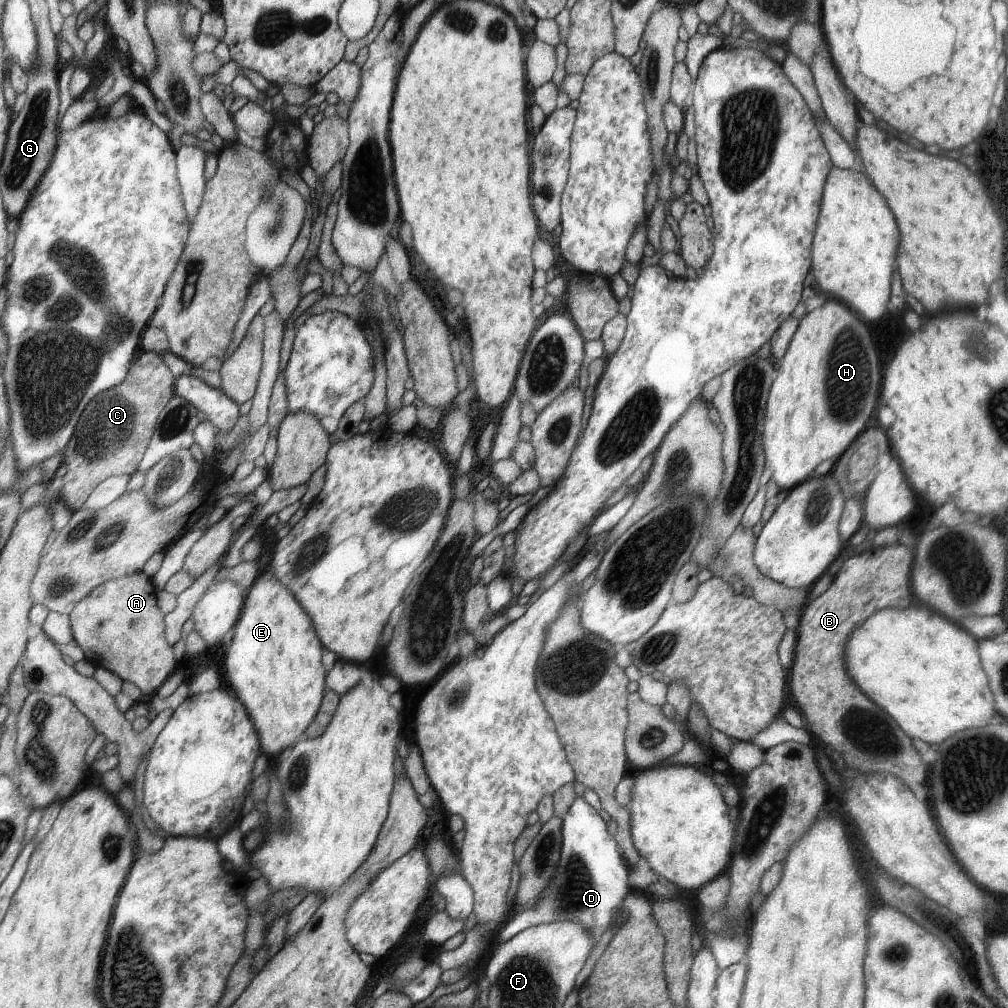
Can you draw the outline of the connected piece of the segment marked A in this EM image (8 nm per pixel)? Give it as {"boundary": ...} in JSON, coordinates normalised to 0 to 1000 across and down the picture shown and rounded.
{"boundary":[[[143,565],[140,567],[133,567],[131,570],[109,575],[107,578],[101,579],[99,582],[95,583],[91,589],[85,591],[85,594],[82,594],[76,600],[76,603],[69,610],[71,613],[71,620],[75,636],[84,647],[86,652],[85,655],[94,659],[94,661],[97,663],[103,663],[107,666],[111,666],[111,668],[114,668],[123,676],[129,676],[129,678],[133,679],[133,681],[136,681],[139,684],[141,689],[155,688],[156,684],[160,682],[160,680],[164,678],[166,674],[168,674],[169,669],[172,669],[174,663],[178,660],[172,651],[172,643],[169,642],[164,635],[164,618],[162,617],[164,610],[156,601],[156,587],[157,586],[153,582],[152,576],[144,569]]]}

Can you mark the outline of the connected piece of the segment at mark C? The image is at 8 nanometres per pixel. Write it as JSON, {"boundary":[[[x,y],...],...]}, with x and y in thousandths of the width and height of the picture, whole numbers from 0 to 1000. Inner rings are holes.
{"boundary":[[[145,347],[139,350],[127,376],[98,392],[83,409],[64,449],[68,468],[59,491],[61,497],[73,508],[82,506],[93,486],[105,476],[118,471],[131,472],[148,445],[161,405],[172,397],[173,389],[173,373],[163,361],[163,351]]]}

